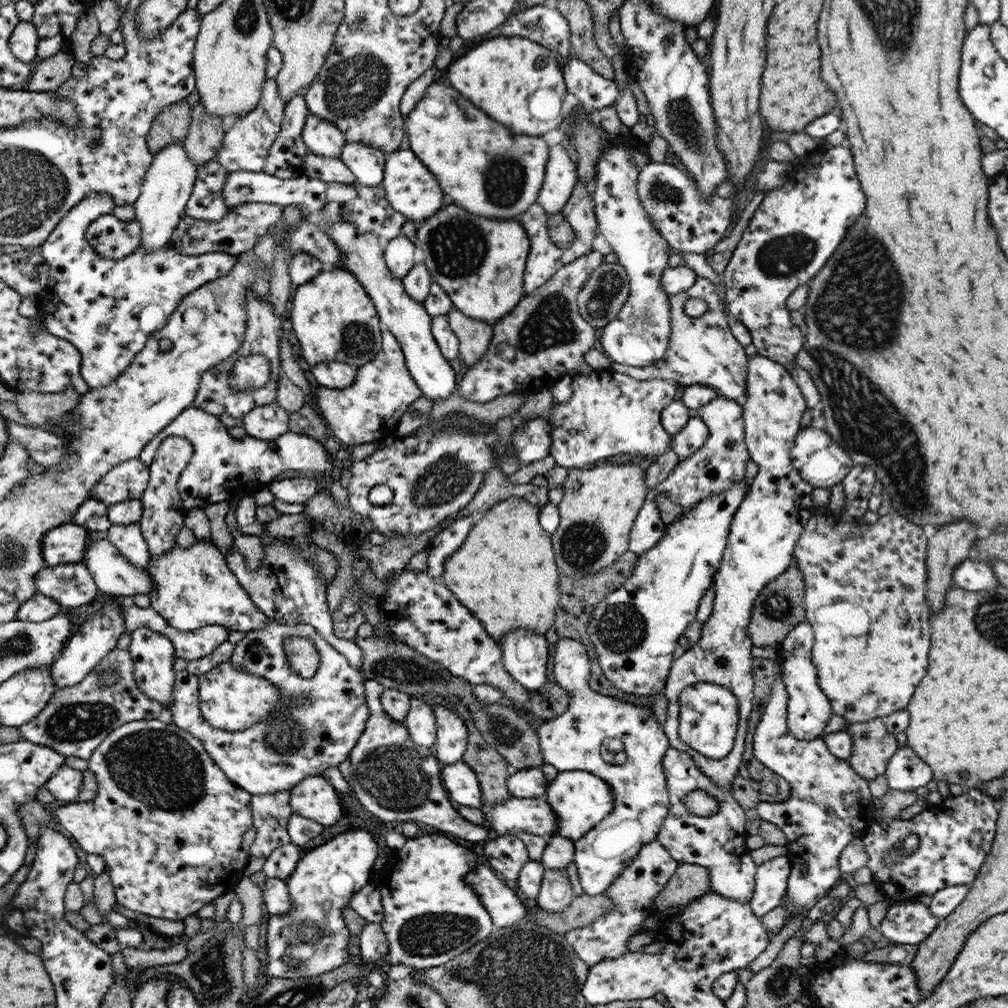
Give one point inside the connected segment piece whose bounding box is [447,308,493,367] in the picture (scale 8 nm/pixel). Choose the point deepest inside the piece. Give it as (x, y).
(474, 335)

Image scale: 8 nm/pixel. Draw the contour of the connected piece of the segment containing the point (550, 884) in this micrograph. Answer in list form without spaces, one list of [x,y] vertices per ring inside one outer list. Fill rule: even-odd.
[[[548,869],[544,872],[537,896],[538,905],[546,913],[562,913],[572,903],[573,894],[566,870],[552,871],[552,869]]]

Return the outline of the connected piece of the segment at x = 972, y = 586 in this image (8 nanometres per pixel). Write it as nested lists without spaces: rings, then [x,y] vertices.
[[[974,557],[964,559],[953,570],[952,584],[967,591],[995,589],[999,581],[986,562],[976,561]]]

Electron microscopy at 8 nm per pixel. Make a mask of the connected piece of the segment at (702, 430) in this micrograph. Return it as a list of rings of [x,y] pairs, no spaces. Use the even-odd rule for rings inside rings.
[[[694,414],[682,431],[671,438],[671,448],[679,456],[679,462],[691,457],[694,452],[700,450],[709,436],[706,424]]]

